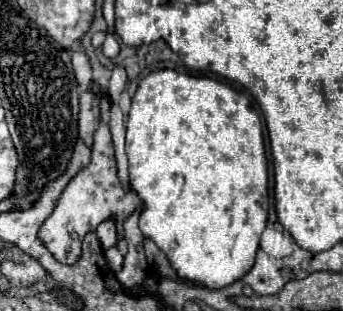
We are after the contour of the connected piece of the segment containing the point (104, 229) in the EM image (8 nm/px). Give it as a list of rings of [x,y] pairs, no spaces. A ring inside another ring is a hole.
[[[102,222],[102,224],[98,226],[96,234],[98,234],[98,240],[102,242],[102,248],[104,248],[104,250],[116,246],[116,240],[118,240],[118,238],[116,238],[116,226],[114,226],[114,222]]]

